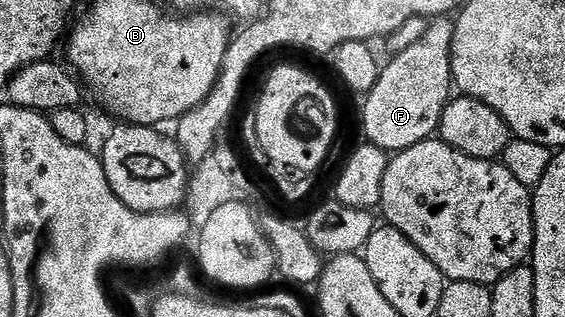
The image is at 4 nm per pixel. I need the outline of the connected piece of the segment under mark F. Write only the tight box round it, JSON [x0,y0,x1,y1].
[362,17,454,154]

